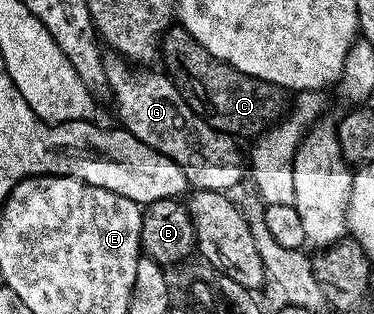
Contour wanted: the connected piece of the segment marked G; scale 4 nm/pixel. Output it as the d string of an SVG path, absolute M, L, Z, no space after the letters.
M109 58L105 61L107 82L109 83L109 91L111 93L111 99L113 98L113 104L117 107L117 116L119 119L120 127L124 128L126 132L130 132L135 138L139 138L139 142L147 142L147 146L151 146L151 150L159 150L159 154L167 154L167 158L171 158L171 162L175 162L182 170L187 174L190 185L194 189L202 188L203 190L211 190L212 192L228 193L229 188L233 188L241 179L246 179L247 176L247 160L241 157L241 152L237 149L238 141L234 137L229 136L225 132L217 132L210 126L208 119L202 116L201 113L195 111L190 104L179 94L179 90L169 79L168 75L164 71L158 70L158 72L149 72L153 70L146 70L141 66L130 67L124 59L121 58Z

